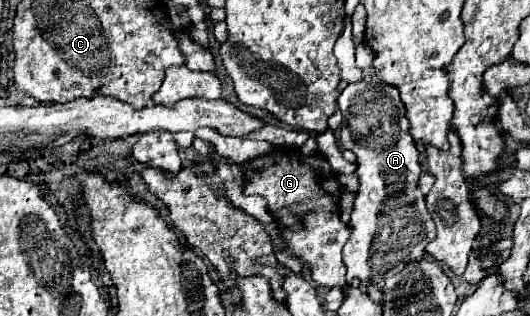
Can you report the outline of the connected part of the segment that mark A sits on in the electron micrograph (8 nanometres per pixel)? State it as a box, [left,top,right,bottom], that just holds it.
[339,82,435,292]

